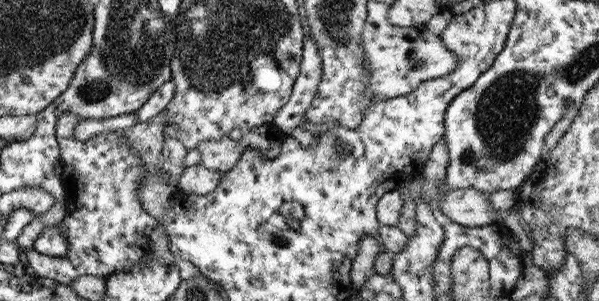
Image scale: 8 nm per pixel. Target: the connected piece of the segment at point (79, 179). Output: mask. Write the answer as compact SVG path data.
M63 114L57 122L56 129L56 141L59 144L59 159L63 162L61 181L64 185L65 198L66 198L66 218L60 224L63 233L68 237L68 252L63 256L58 256L55 259L46 259L44 254L38 252L34 246L27 247L24 251L27 253L28 265L34 269L35 274L45 281L52 279L54 282L70 285L72 280L82 275L94 275L94 276L108 276L110 273L116 273L120 269L128 269L132 267L134 263L141 261L141 259L147 253L150 243L150 234L158 226L158 221L150 215L147 211L144 211L140 199L138 199L138 186L140 186L140 180L144 176L144 169L141 167L141 162L133 155L133 152L127 147L126 139L120 136L119 133L105 132L94 137L90 137L88 141L80 141L73 135L74 127L79 121L79 118L73 114Z

